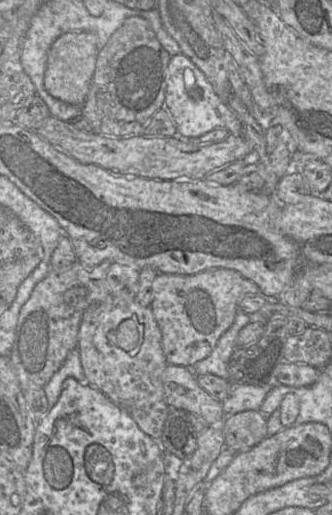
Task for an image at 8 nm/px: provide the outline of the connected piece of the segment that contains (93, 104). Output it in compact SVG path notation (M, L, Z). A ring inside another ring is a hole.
M126 19L98 51L89 92L81 106L81 116L89 122L92 132L109 137L142 135L152 116L165 108L170 59L145 19Z

